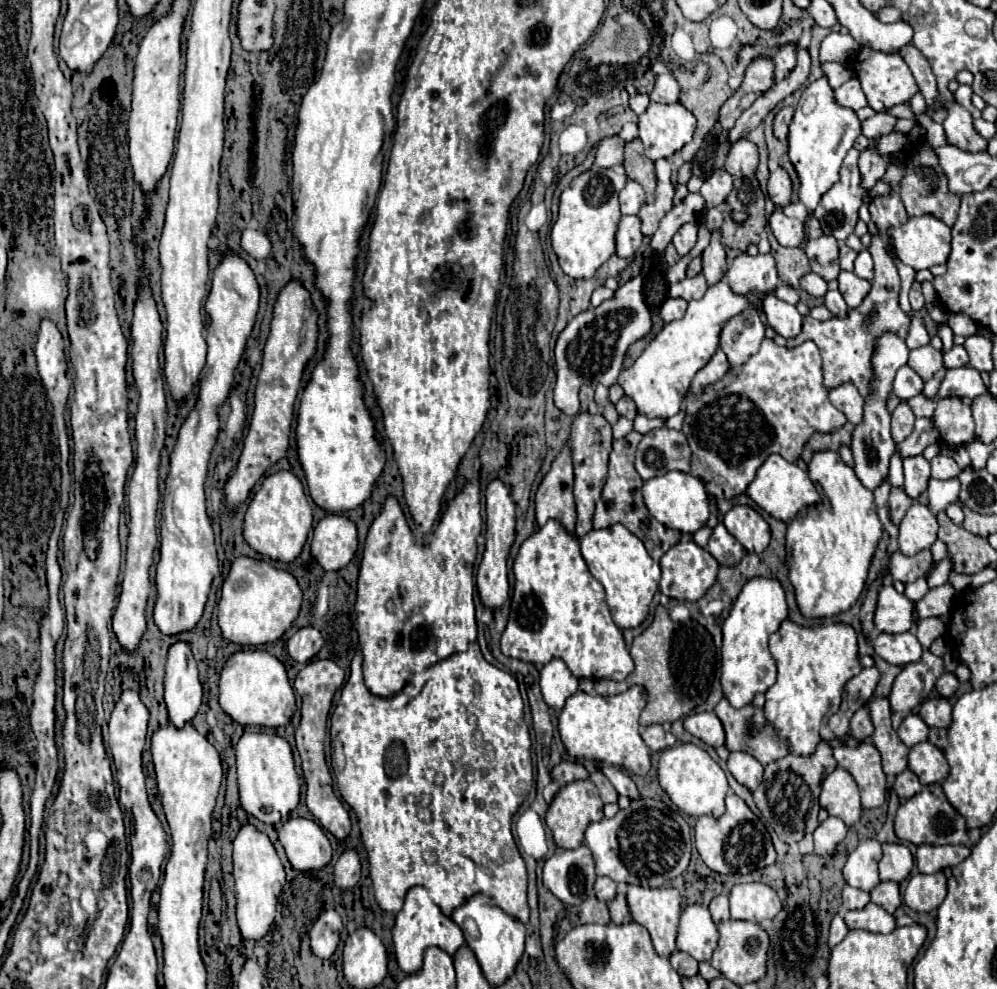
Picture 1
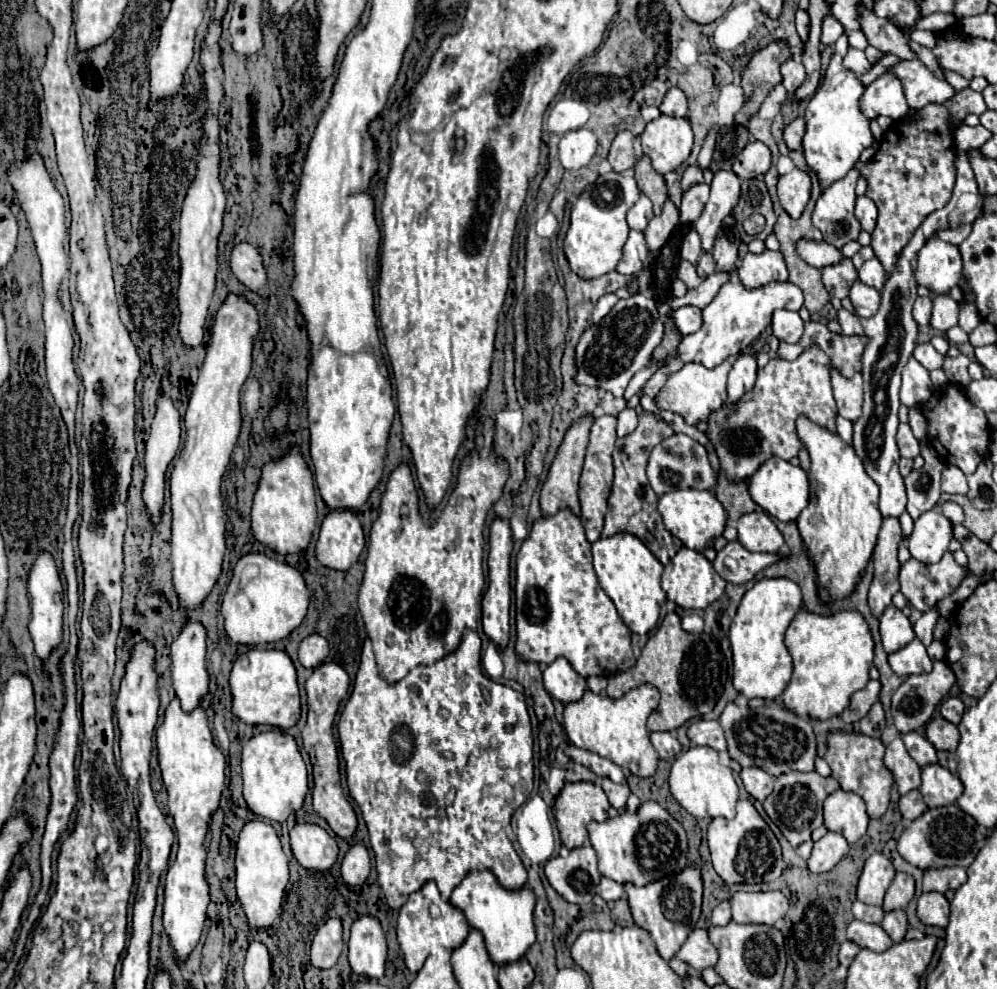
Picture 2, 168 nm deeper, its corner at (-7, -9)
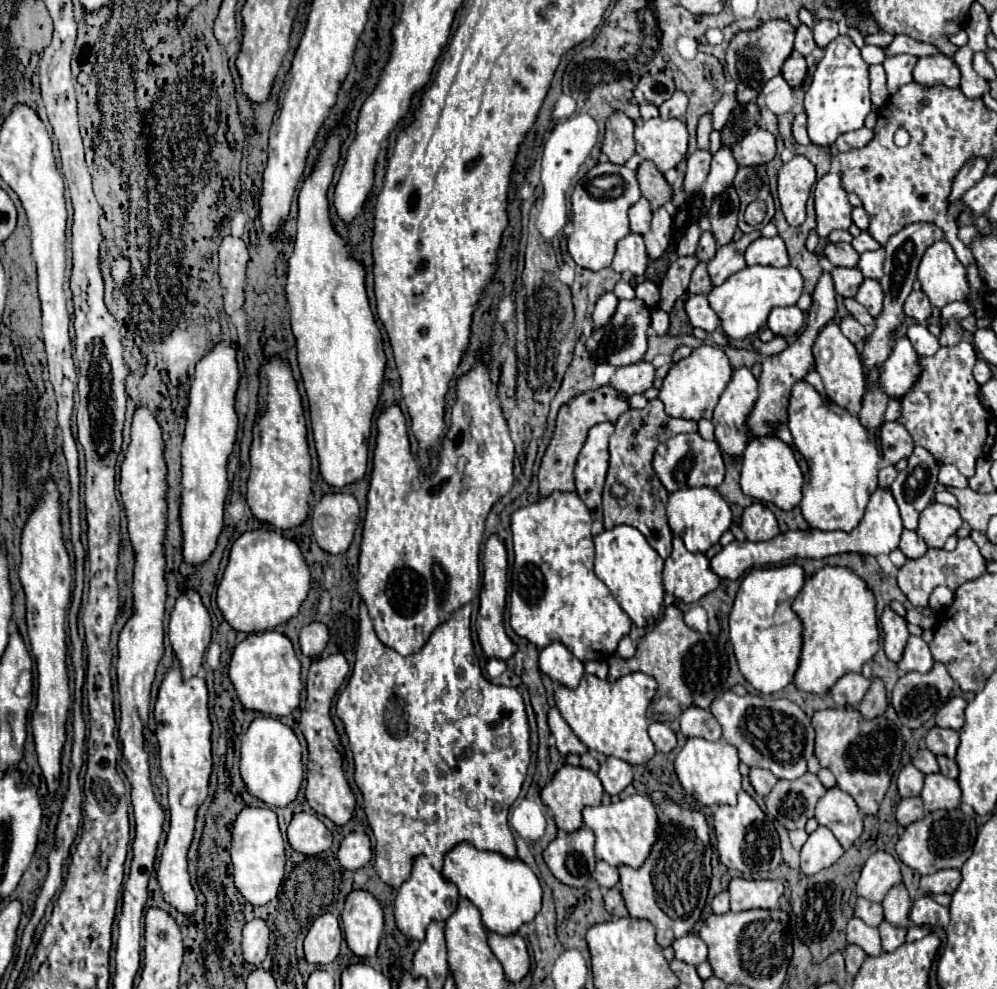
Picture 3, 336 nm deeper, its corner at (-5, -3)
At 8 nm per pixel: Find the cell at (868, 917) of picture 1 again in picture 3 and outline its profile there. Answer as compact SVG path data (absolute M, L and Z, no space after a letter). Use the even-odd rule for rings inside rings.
M851 918L849 920L849 924L847 924L847 942L861 946L871 956L877 956L877 952L883 952L879 930L865 924L861 918Z

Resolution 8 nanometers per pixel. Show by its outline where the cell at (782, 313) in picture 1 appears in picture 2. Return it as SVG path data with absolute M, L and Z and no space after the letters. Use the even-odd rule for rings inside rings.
M777 310L773 314L771 328L779 340L785 340L789 344L795 344L803 336L803 320L797 312L791 310Z

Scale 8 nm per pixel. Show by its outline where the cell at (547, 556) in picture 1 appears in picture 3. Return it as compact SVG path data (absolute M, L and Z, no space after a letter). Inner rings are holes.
M553 492L541 498L539 504L519 508L511 520L513 532L513 578L511 578L511 608L509 624L517 636L529 640L537 648L545 648L551 642L561 642L581 662L609 660L623 636L629 634L631 620L621 610L609 588L593 572L593 536L591 514L583 500L575 492Z

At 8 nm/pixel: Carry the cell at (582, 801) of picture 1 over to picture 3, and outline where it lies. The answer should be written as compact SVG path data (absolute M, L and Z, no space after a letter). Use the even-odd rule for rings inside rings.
M561 766L553 780L541 790L541 800L551 808L553 812L553 818L555 818L555 824L559 830L563 832L575 832L583 826L583 808L585 806L599 806L601 804L601 798L603 798L605 790L601 786L601 780L597 778L597 774L589 772L587 768L581 768L581 766Z

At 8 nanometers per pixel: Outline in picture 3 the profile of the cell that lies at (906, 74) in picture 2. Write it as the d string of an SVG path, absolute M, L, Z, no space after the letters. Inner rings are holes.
M943 54L919 58L913 68L913 80L925 88L933 88L937 84L943 84L947 88L959 88L959 78L961 74L955 60Z

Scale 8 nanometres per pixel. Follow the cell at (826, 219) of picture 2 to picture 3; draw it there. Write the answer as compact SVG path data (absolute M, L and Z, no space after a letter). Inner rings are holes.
M841 172L825 174L814 188L814 208L816 212L816 232L819 238L827 238L833 230L849 230L851 204L847 192L841 184Z

